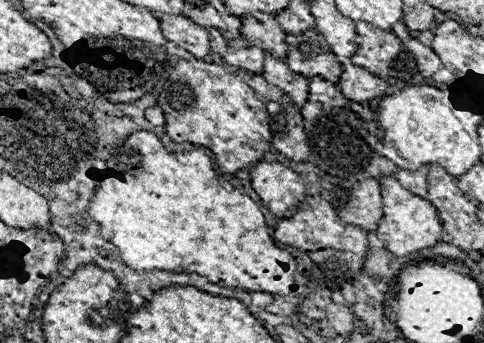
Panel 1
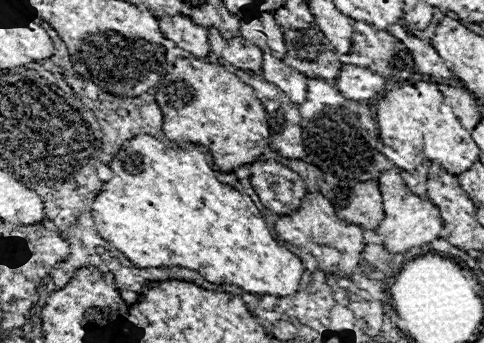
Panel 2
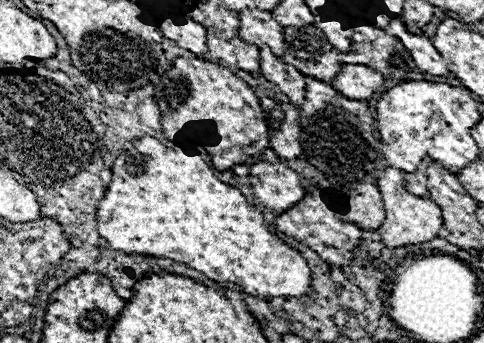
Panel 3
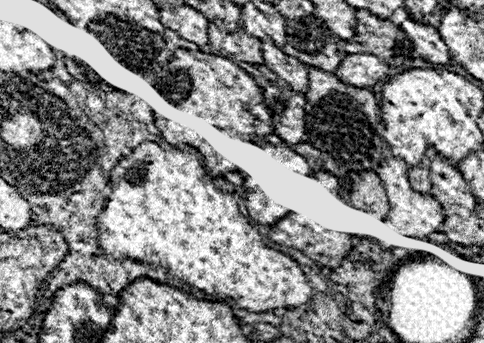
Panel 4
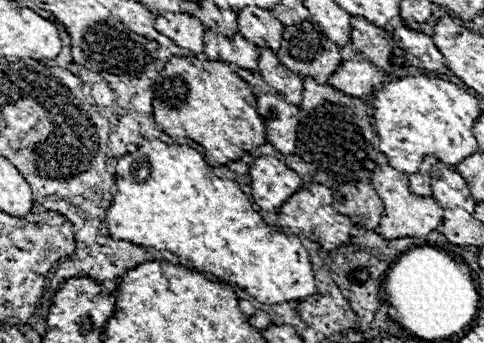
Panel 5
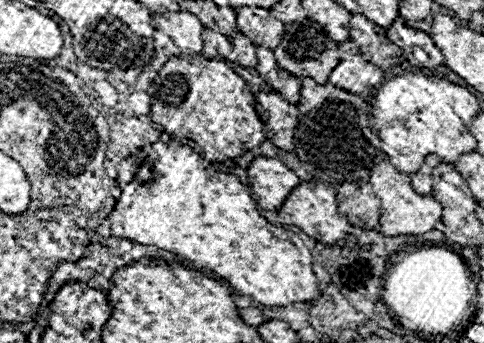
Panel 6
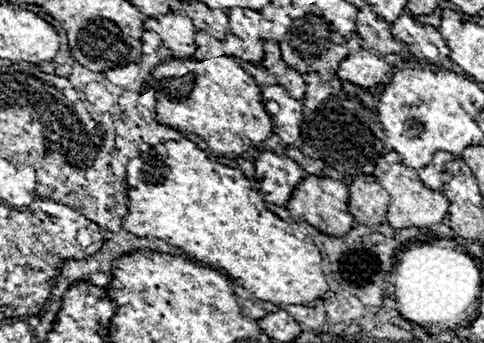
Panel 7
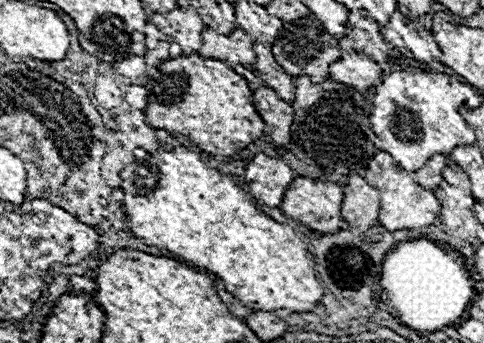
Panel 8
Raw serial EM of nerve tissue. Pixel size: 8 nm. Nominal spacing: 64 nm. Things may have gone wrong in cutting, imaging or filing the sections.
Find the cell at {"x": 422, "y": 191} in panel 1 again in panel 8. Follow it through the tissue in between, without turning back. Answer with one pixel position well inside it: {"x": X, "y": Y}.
{"x": 430, "y": 177}

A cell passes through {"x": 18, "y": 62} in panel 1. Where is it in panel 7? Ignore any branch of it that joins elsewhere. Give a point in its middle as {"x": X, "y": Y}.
{"x": 9, "y": 33}

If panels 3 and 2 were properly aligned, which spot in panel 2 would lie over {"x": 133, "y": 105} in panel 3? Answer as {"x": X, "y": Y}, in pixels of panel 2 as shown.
{"x": 133, "y": 105}

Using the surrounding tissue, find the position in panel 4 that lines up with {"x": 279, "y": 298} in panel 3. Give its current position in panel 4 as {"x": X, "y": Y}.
{"x": 274, "y": 308}

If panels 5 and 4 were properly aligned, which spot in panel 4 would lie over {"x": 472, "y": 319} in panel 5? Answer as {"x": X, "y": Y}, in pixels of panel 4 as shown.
{"x": 468, "y": 328}

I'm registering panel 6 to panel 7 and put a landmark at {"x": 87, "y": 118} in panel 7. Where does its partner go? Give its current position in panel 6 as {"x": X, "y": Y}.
{"x": 94, "y": 114}

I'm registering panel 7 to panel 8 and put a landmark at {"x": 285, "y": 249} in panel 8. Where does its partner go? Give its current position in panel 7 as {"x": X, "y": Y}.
{"x": 292, "y": 245}

